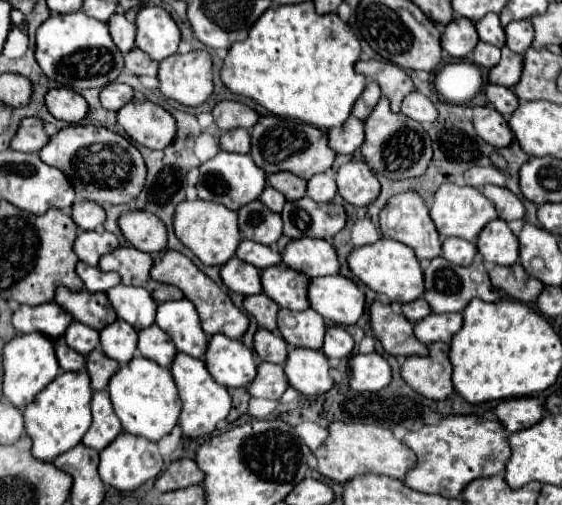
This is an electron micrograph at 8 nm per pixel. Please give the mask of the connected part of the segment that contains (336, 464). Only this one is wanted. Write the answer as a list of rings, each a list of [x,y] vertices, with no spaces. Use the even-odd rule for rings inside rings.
[[[332,422],[328,426],[328,438],[326,442],[314,450],[314,456],[318,460],[316,470],[324,476],[330,478],[334,482],[348,482],[350,478],[358,476],[358,474],[384,474],[384,476],[392,476],[402,480],[404,474],[410,470],[410,466],[414,466],[416,458],[414,452],[406,450],[406,446],[402,446],[402,442],[398,438],[394,438],[394,434],[386,428],[380,426],[372,426],[372,424],[346,424],[346,422]]]

